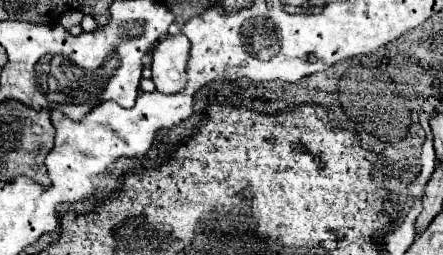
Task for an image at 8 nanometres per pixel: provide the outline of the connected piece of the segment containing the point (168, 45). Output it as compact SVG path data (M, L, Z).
M184 34L164 36L152 52L152 80L162 94L182 92L186 88L186 64L190 42Z

